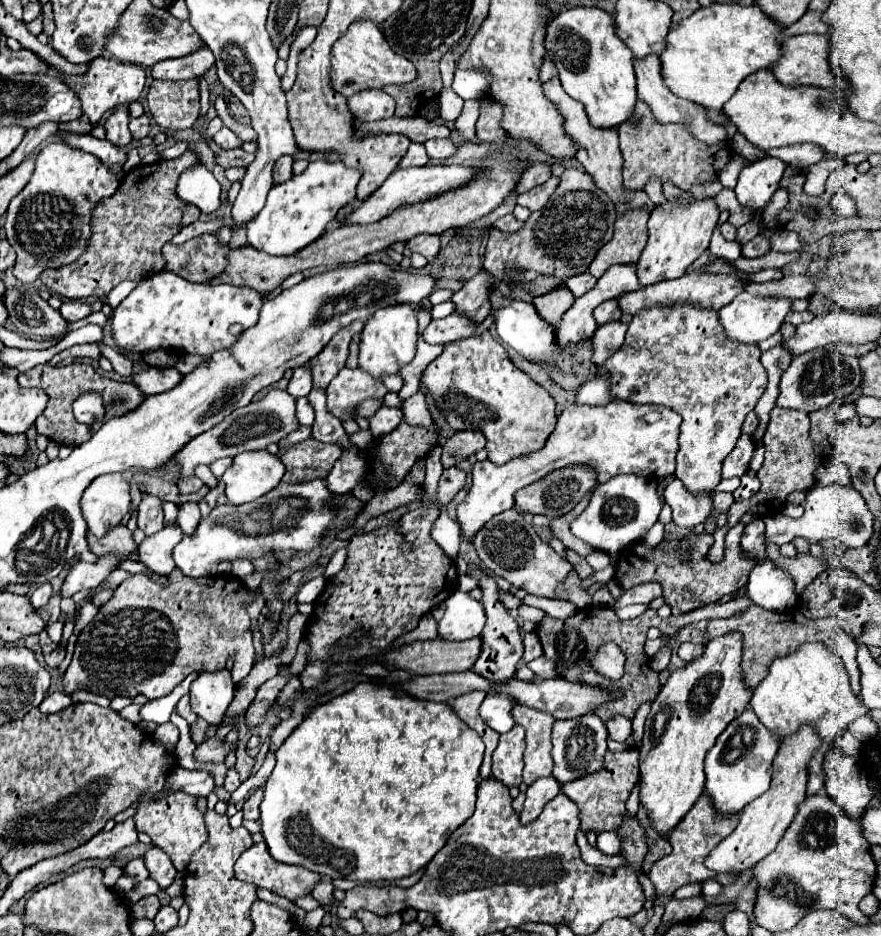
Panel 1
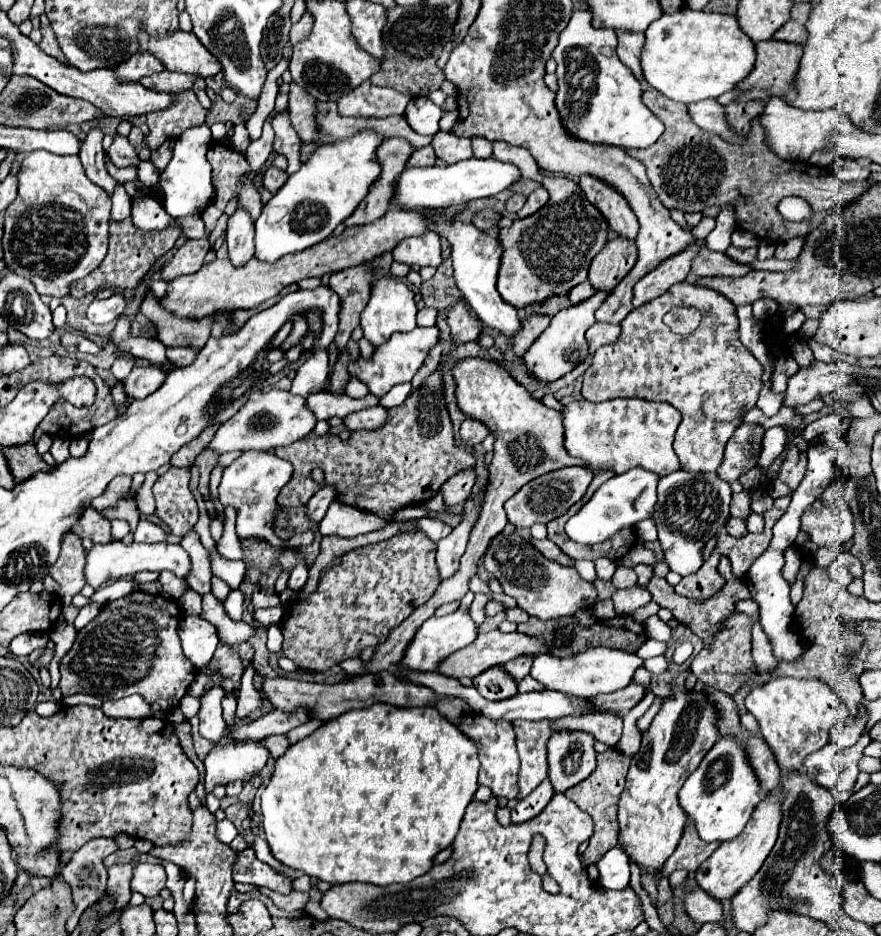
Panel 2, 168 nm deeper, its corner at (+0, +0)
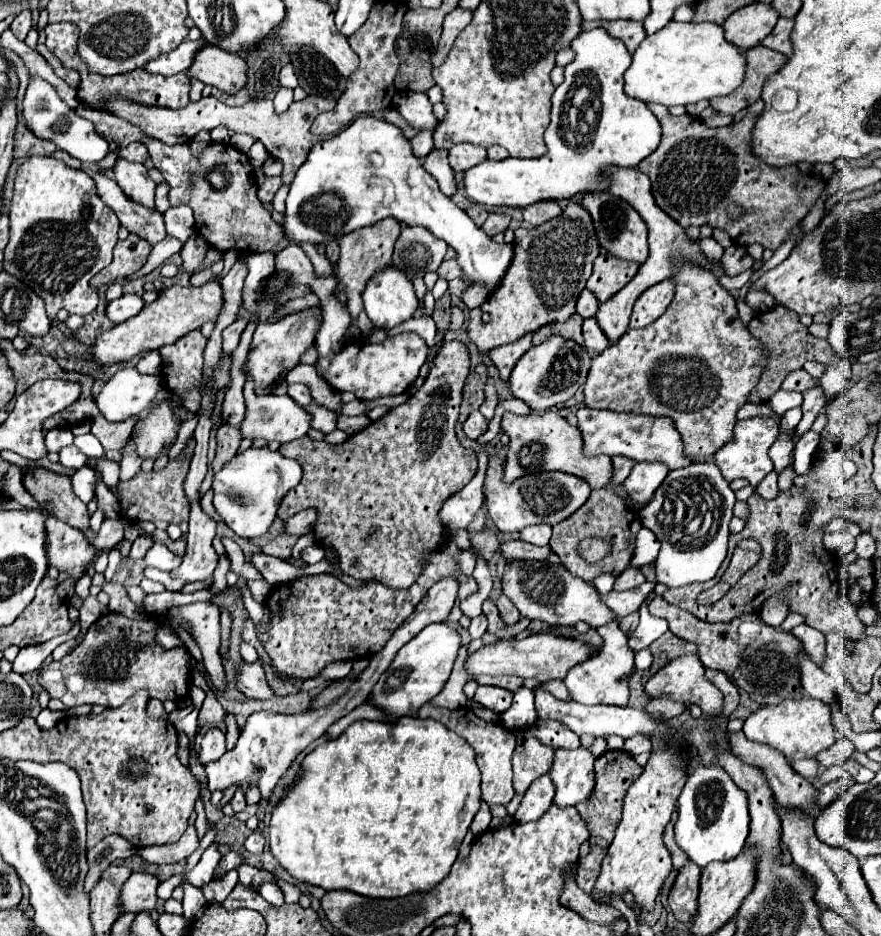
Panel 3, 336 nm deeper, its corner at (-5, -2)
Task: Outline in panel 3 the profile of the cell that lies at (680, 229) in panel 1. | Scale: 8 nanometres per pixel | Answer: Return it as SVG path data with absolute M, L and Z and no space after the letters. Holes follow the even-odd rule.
M666 279L658 285L652 285L650 289L646 289L634 305L630 327L632 329L644 329L650 323L654 323L668 309L668 305L674 297L672 293L674 293L674 281L672 279Z

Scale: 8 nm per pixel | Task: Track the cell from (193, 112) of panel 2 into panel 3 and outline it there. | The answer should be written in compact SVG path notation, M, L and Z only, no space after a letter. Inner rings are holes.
M162 183L156 187L156 209L164 215L170 209L170 201L168 201L168 185Z

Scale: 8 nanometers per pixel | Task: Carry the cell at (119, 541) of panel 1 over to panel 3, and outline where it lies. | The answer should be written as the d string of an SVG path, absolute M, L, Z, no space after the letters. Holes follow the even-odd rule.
M28 469L24 475L24 487L38 503L50 509L48 513L52 517L78 529L86 529L90 525L86 503L74 495L70 477L52 473L48 469Z

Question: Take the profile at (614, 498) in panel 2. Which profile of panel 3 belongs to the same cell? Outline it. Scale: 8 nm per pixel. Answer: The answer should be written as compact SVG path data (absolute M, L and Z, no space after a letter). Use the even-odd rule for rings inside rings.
M642 461L636 463L630 471L628 479L624 481L624 489L628 491L630 499L636 503L648 503L654 491L660 487L664 477L668 475L668 467L660 461Z

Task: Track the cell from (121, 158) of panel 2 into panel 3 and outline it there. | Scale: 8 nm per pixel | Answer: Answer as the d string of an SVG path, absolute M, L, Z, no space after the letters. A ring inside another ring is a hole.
M118 159L114 165L114 177L128 199L140 205L146 205L148 209L156 209L154 205L156 183L148 177L148 171L144 165L134 165L130 161L126 163Z

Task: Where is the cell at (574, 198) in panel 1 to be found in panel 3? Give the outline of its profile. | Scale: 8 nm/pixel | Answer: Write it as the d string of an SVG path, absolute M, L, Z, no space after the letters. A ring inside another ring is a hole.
M574 201L568 203L562 215L534 231L516 229L514 261L510 269L486 303L470 311L466 321L470 341L476 343L480 353L488 353L500 345L518 341L526 333L536 333L548 323L568 321L576 311L578 295L592 273L592 263L598 253L600 249L590 215ZM484 315L488 315L488 321L484 321Z

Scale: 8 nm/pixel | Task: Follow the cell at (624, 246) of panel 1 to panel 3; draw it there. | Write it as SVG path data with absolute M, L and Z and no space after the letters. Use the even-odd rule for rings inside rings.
M600 253L594 261L592 277L586 283L586 289L590 289L600 303L604 303L612 295L616 295L626 283L630 283L636 273L638 265L630 265L628 261L618 261L618 257Z

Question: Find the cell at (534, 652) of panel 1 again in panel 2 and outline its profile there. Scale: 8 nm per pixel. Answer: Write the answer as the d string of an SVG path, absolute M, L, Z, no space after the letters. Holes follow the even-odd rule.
M517 657L517 659L511 659L509 663L505 663L505 667L509 667L509 673L519 681L523 679L525 675L529 675L529 669L531 669L531 663L533 663L533 657Z

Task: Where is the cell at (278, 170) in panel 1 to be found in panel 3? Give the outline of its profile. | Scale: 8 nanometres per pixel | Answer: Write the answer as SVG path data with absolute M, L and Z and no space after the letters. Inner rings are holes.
M268 177L260 187L258 187L258 199L262 203L270 203L274 199L274 193L280 189L282 181L280 177Z

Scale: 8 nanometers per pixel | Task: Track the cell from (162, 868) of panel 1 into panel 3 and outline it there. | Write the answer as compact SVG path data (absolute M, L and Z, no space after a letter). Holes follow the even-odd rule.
M132 873L120 893L122 913L134 913L134 915L142 911L150 913L156 905L158 883L160 881L150 873Z

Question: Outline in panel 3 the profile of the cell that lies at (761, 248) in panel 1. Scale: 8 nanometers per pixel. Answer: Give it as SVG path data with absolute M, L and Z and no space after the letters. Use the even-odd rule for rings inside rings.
M732 245L730 249L724 251L720 263L722 263L720 267L722 267L724 275L734 277L734 275L740 275L742 271L748 271L748 269L752 267L754 259L744 251L744 247L740 247L740 245Z

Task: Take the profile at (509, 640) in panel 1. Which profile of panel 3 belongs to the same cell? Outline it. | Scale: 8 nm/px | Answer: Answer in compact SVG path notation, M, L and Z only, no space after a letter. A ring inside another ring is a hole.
M480 685L476 689L474 701L480 703L486 709L492 709L494 713L504 713L506 709L510 709L512 705L512 693L500 687L488 687L488 685Z

